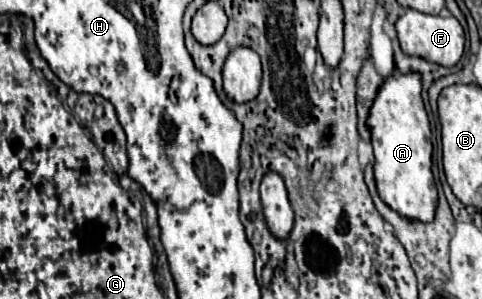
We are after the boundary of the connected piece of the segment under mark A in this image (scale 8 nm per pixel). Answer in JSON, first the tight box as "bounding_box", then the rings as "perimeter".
{"bounding_box":[366,71,438,221],"perimeter":[[[394,71],[388,75],[370,107],[366,125],[372,137],[374,177],[382,201],[402,217],[432,221],[438,197],[432,177],[432,131],[422,101],[420,73],[412,71],[402,75]]]}

